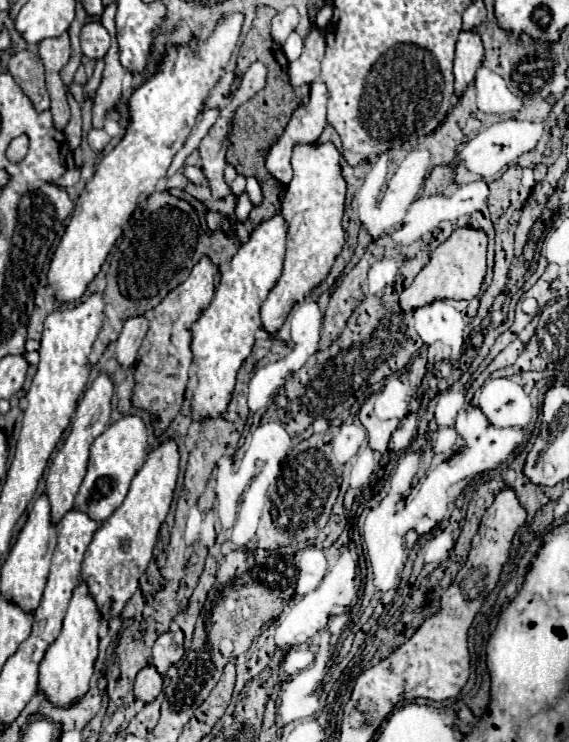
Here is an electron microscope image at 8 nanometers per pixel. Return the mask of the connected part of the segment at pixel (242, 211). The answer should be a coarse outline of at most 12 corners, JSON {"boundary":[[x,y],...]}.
{"boundary":[[246,192],[238,196],[236,218],[244,222],[252,210],[250,196]]}

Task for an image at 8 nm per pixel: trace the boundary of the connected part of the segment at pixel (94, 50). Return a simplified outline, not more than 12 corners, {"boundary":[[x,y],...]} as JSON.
{"boundary":[[88,22],[80,32],[82,52],[104,58],[110,34],[100,22]]}

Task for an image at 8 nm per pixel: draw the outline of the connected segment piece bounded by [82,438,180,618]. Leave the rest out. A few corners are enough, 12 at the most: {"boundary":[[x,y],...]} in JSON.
{"boundary":[[174,438],[150,450],[124,504],[86,550],[82,578],[106,618],[152,560],[172,502]]}

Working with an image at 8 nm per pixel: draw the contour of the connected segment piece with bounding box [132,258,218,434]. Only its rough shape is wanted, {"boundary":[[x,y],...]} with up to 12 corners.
{"boundary":[[218,268],[190,276],[144,316],[132,404],[178,414],[192,362],[190,326],[214,296]]}

